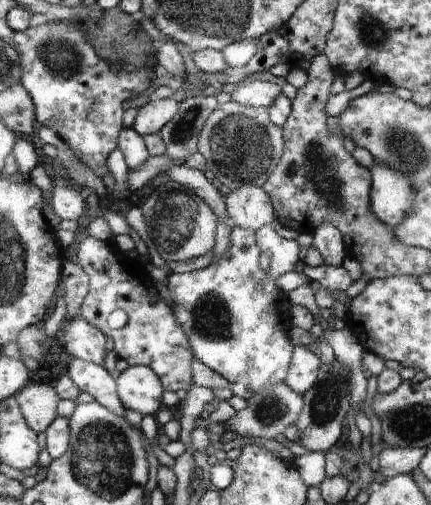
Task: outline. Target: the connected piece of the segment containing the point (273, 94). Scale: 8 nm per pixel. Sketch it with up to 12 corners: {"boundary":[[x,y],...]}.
{"boundary":[[254,80],[231,98],[244,106],[268,108],[281,86]]}

